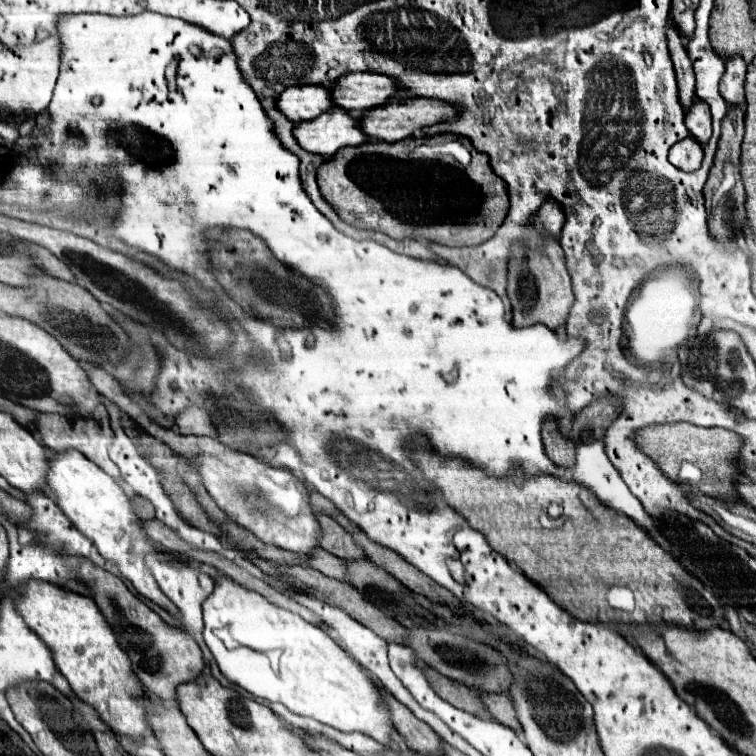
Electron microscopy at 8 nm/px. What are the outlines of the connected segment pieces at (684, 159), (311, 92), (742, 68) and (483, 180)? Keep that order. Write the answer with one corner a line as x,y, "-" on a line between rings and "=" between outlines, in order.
688,136
679,142
676,142
668,154
669,162
672,162
678,170
684,172
694,172
700,168
702,164
702,146
698,146
698,142
694,142
692,136
=
292,86
286,88
278,100
278,110
292,122
310,120
322,114
322,110
334,108
330,102
330,90
324,86
=
740,56
730,58
726,62
726,72
720,82
720,96
728,106
746,106
744,80
746,80
746,62
=
456,136
472,154
472,162
468,168
454,170
450,166
432,162
418,162
410,158
410,152
406,146
420,146
420,140
408,138
402,142
364,142
360,146
348,146
344,150
338,150
332,160
326,160
318,172
316,182
320,188
320,194
328,200
328,204
334,204
338,210
338,216
354,226
364,228
364,222
360,222
354,214
366,212
368,206
374,206
380,214
378,228
380,232
392,236
392,238
416,238
426,242
438,242
444,246
476,246
486,242
494,236
494,232
504,222
506,210
508,210
508,194
506,184
490,170
488,158
484,154
478,154
474,146
470,146
468,138

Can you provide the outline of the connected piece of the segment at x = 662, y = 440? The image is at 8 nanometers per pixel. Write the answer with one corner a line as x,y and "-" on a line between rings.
672,422
650,424
636,430
634,442
646,456
656,460
658,468
672,482
688,484
724,500
738,500
738,496
734,494
734,486
730,486
730,482
736,482
736,474
740,474
740,470
736,468
736,454
740,446
738,434
722,428
700,428
688,422

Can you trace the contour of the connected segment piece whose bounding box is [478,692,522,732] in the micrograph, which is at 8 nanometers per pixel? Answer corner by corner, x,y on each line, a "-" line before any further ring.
480,694
478,696
482,698
484,706
490,708
490,714
494,720
498,720
500,724
516,730
516,732
522,732
522,726
518,722
518,716
516,716
516,710
514,710
514,702
510,700
510,696
500,696
500,694

